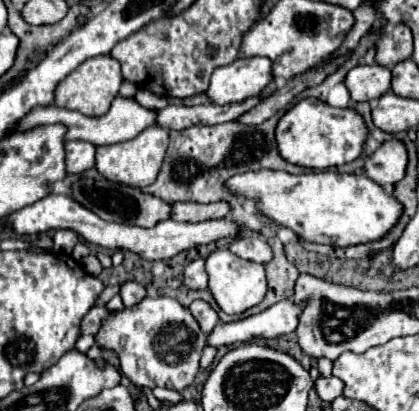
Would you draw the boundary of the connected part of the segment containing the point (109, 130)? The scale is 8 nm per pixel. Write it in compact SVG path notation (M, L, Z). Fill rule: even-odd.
M118 96L112 102L112 108L104 114L104 116L84 116L76 110L66 110L66 108L58 108L58 106L48 106L48 108L34 108L28 116L24 116L24 120L20 120L16 130L28 130L34 126L42 126L42 124L64 124L68 128L66 140L82 140L82 142L90 142L94 146L104 146L104 144L116 144L116 142L124 142L124 140L132 140L136 138L144 128L152 126L156 122L158 112L144 108L136 102L136 98L122 98Z

